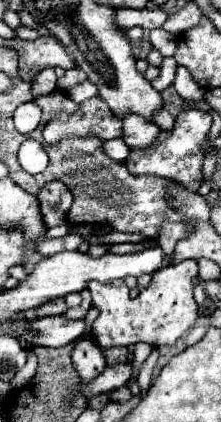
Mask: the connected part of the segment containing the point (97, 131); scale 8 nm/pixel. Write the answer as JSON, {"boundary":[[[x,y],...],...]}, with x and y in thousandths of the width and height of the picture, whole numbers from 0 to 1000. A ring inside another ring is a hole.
{"boundary":[[[457,230],[394,235],[385,244],[357,249],[357,258],[330,273],[276,263],[267,273],[231,277],[231,287],[195,301],[195,329],[222,344],[267,339],[285,325],[394,325],[394,320],[430,320],[430,325],[448,325],[466,334],[548,325],[548,282],[493,258],[493,249]]]}

